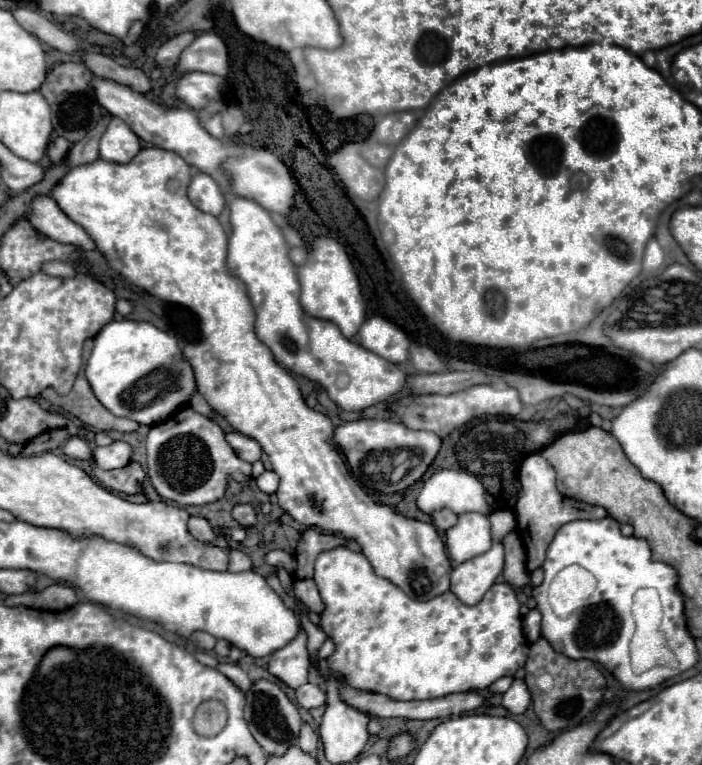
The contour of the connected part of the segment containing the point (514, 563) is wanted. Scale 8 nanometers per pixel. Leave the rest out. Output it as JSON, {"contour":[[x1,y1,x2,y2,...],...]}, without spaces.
{"contour":[[510,532,504,538,506,548,506,562,504,562,504,580,514,586,522,588,530,584,530,574,526,572,526,550,522,548,522,540,516,532]]}

